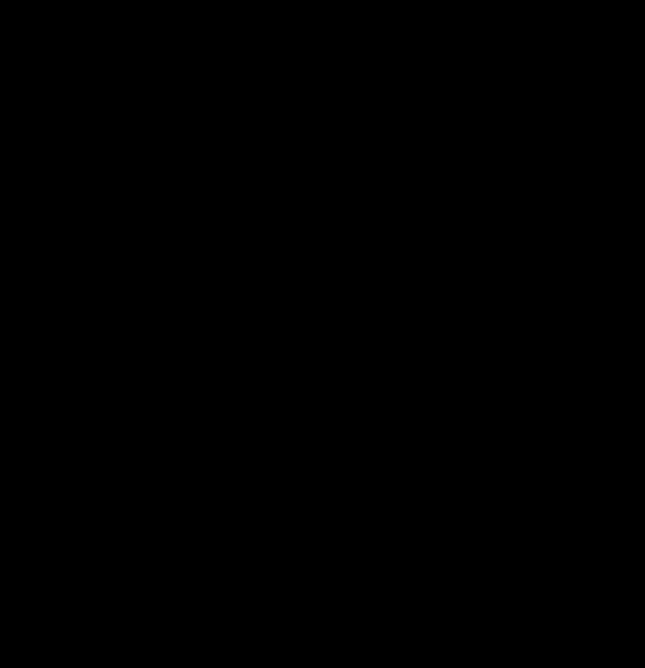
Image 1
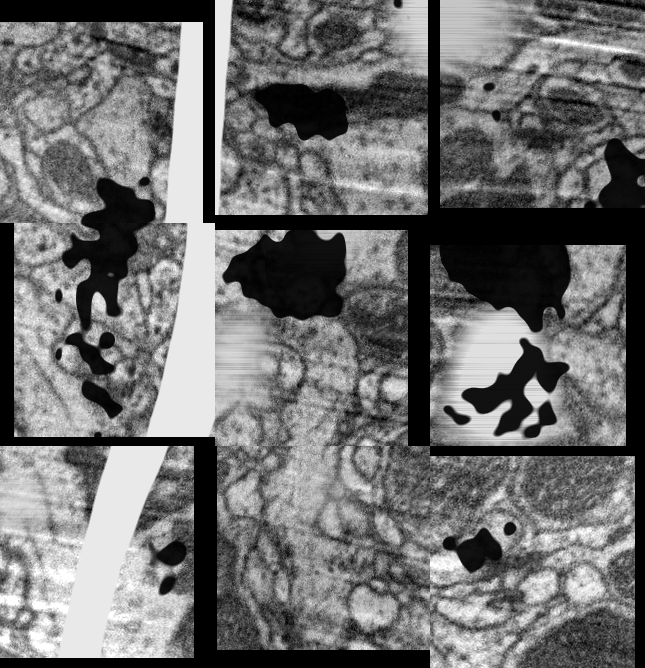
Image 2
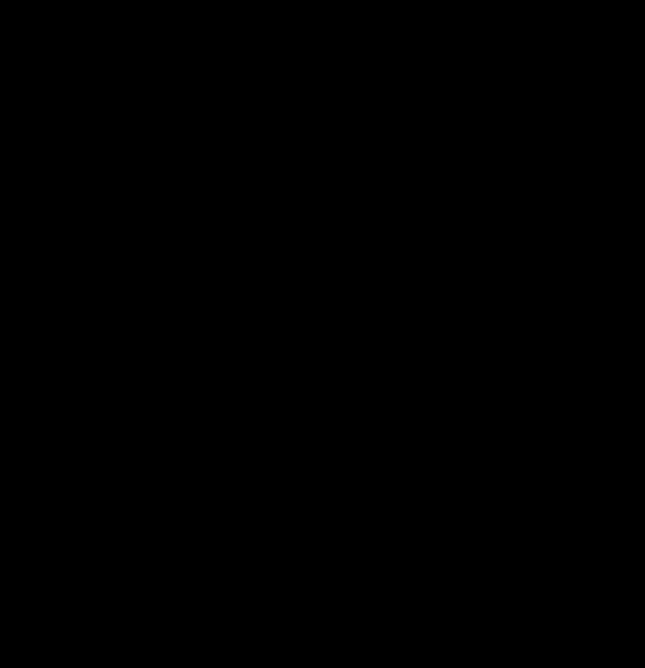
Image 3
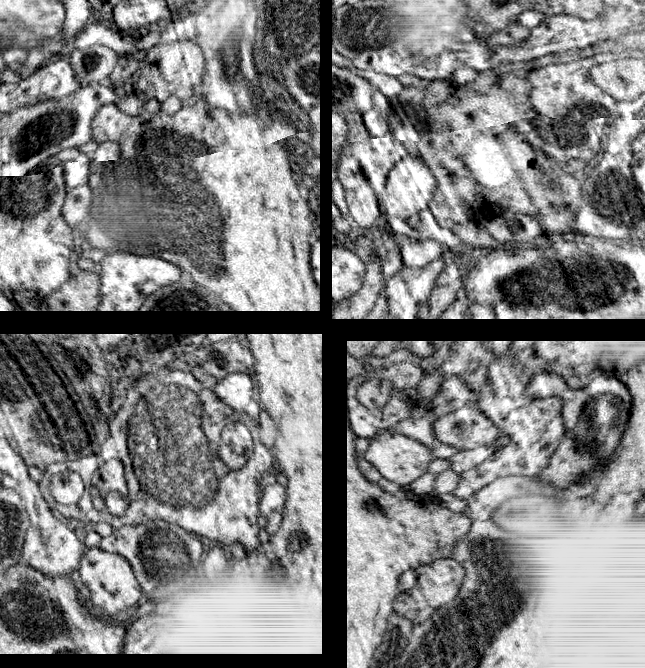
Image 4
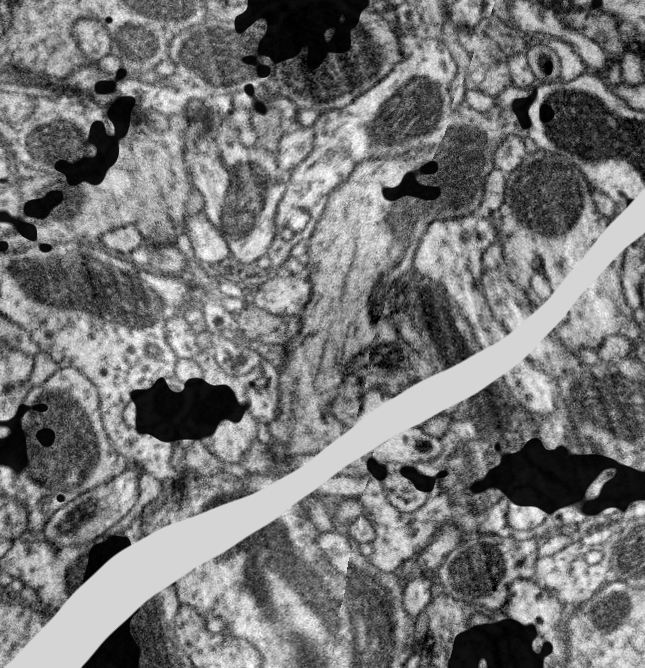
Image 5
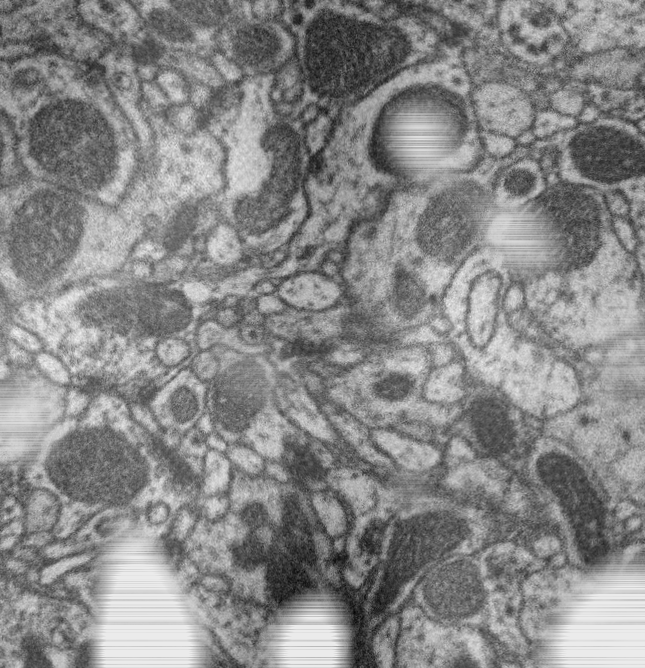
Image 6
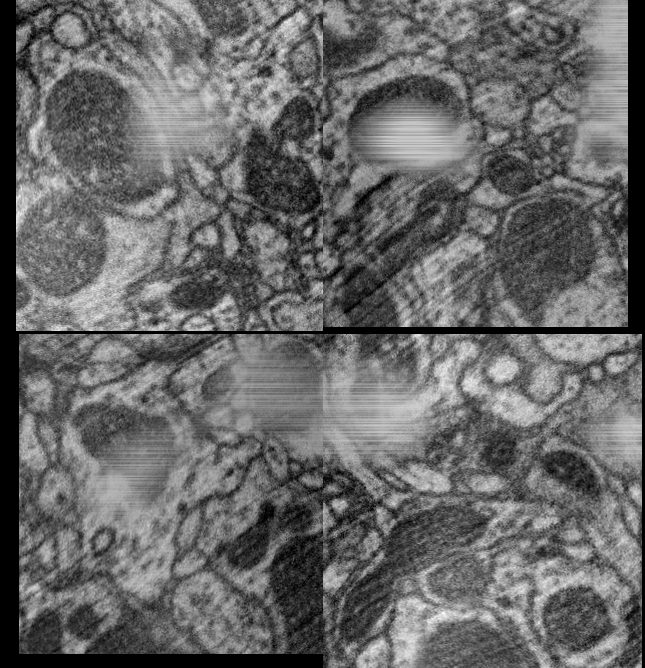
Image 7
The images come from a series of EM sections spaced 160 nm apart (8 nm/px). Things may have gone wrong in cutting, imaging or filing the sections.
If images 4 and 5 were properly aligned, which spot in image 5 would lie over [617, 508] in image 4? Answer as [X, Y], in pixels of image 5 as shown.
[23, 501]

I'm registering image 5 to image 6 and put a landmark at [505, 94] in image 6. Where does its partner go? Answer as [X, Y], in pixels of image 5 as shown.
[494, 54]

